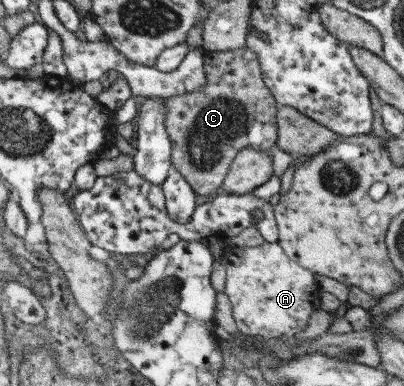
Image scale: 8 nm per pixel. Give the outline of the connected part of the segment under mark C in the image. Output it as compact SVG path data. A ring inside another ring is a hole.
M248 47L216 53L216 59L226 65L226 71L218 69L218 63L205 63L206 85L188 95L176 95L163 98L165 105L164 125L170 136L171 165L176 168L192 186L196 195L215 195L219 192L226 179L230 163L238 156L240 150L254 149L254 151L271 151L276 147L277 141L277 113L279 104L270 94L263 81L259 61L256 54ZM207 65L212 65L214 71L208 73Z

